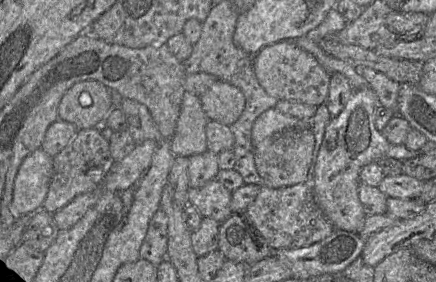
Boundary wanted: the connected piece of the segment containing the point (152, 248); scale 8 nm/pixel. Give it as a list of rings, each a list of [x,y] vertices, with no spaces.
[[[159,209],[149,222],[146,236],[139,250],[139,258],[158,266],[167,259],[167,215]]]

